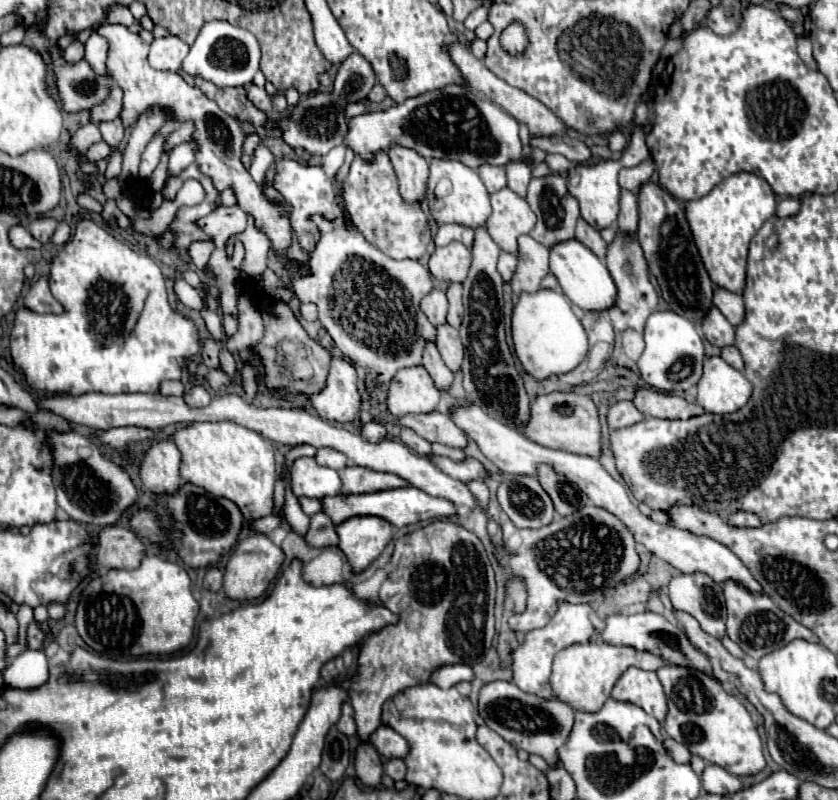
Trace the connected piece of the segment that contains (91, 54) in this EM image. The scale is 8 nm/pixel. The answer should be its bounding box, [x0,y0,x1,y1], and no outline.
[84,34,108,76]

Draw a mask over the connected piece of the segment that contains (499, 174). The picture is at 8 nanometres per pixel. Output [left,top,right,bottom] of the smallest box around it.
[478,166,506,194]

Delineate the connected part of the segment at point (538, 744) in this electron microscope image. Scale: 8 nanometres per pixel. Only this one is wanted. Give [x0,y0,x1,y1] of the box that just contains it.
[478,682,574,768]

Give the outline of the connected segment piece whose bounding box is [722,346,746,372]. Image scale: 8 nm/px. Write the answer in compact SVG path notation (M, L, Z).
M728 346L728 348L724 348L722 350L722 358L732 366L732 368L736 368L736 370L740 370L740 372L744 372L744 360L742 360L742 356L740 356L740 352L736 350L736 346Z

